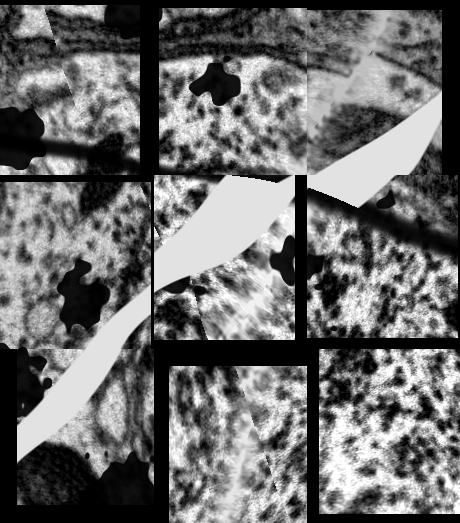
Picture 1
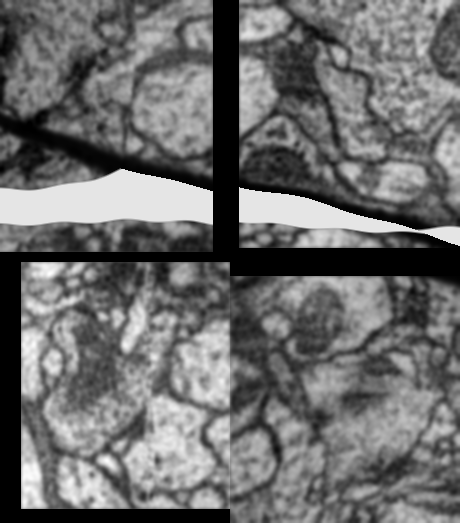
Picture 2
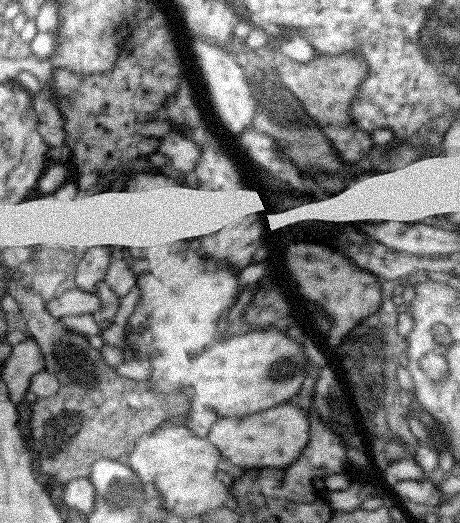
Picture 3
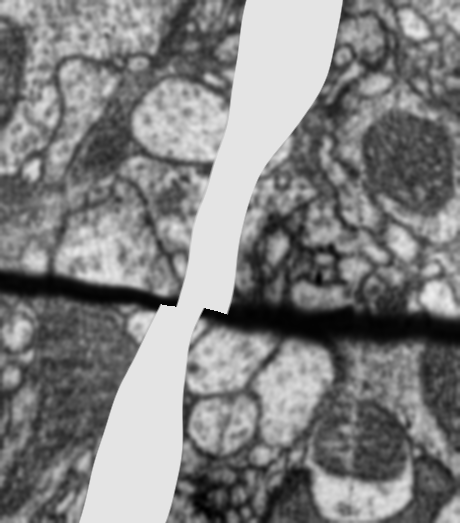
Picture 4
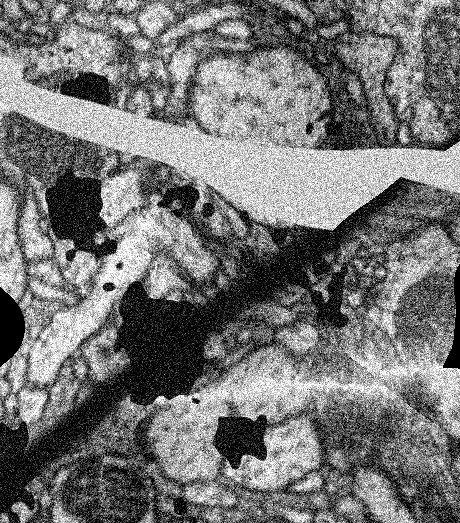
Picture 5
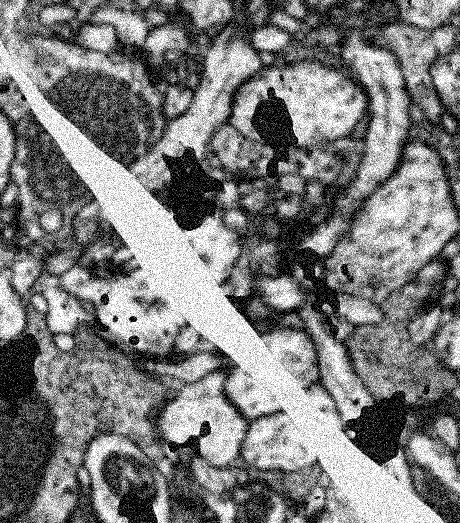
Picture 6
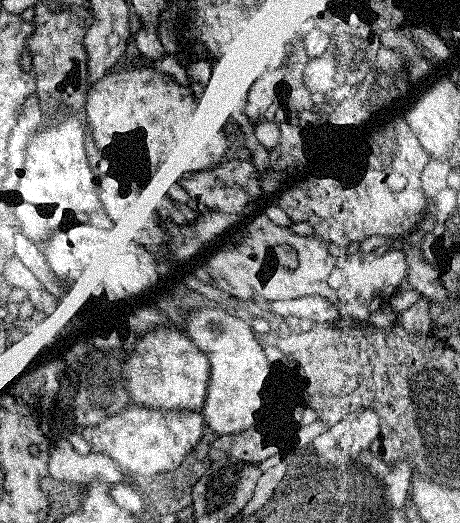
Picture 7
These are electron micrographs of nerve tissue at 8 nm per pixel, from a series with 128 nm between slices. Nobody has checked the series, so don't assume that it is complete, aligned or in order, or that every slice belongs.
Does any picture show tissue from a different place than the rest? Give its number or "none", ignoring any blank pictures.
1

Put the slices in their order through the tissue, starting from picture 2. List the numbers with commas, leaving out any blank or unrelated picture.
2, 3, 4, 5, 6, 7

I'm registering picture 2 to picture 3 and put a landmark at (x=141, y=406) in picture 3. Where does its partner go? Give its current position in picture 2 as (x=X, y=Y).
(x=143, y=386)

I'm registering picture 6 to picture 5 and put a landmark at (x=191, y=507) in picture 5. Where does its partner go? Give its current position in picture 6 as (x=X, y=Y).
(x=199, y=500)

